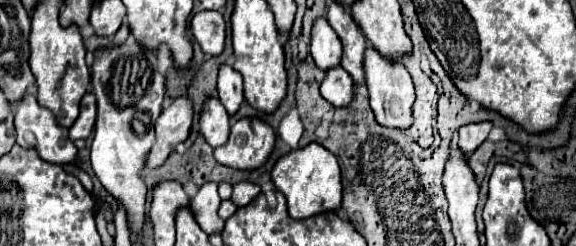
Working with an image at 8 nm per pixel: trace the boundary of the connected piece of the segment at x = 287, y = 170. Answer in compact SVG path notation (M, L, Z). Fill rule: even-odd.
M317 142L283 154L271 170L271 180L275 188L285 194L291 218L309 218L319 212L337 210L341 204L341 174L337 158Z

